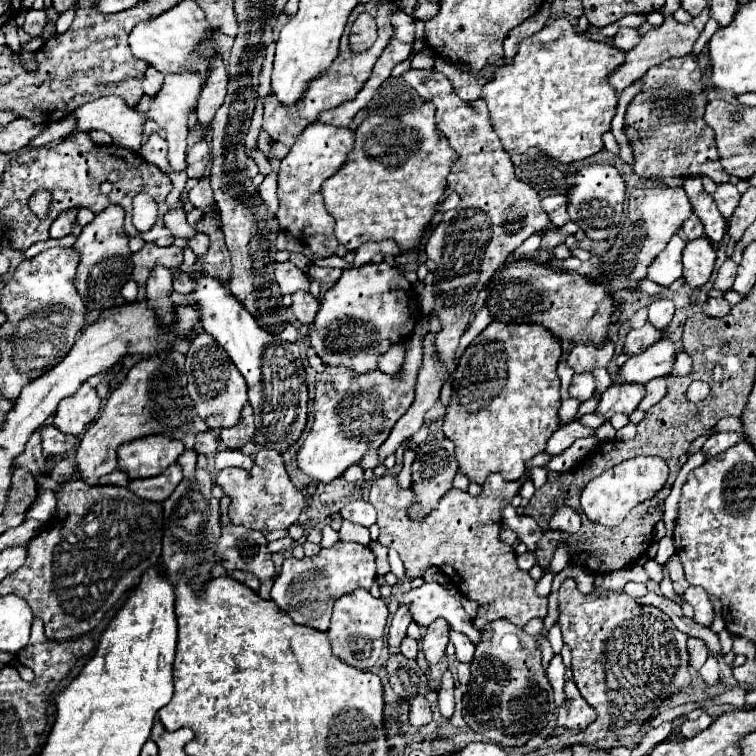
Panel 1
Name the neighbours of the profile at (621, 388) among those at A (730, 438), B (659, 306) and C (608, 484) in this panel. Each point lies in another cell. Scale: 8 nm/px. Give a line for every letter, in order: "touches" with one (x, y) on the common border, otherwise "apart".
A: apart
B: apart
C: apart

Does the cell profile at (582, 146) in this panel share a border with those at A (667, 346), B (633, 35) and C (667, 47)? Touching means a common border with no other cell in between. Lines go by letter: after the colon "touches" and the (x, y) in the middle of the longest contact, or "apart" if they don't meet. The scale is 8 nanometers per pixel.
A: apart
B: touches (617, 47)
C: touches (612, 72)

